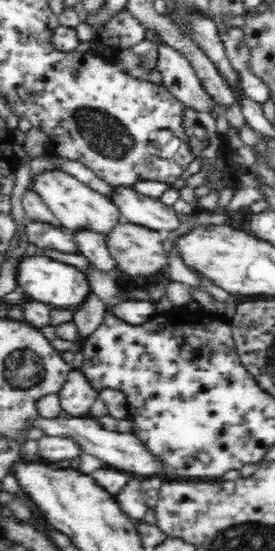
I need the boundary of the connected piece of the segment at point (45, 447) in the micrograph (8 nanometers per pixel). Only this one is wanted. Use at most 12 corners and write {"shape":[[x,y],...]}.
{"shape":[[73,435],[39,440],[38,457],[57,462],[83,455]]}

